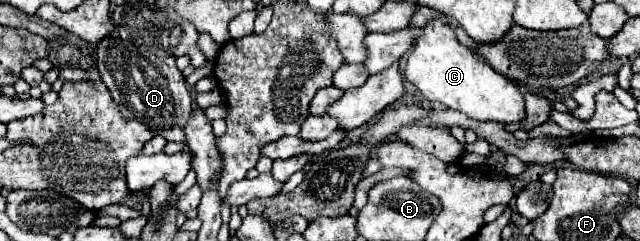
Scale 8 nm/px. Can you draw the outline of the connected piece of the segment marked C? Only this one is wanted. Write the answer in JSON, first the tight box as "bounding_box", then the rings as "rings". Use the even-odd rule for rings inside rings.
{"bounding_box":[404,21,524,123],"rings":[[[430,21],[420,29],[404,75],[428,101],[438,101],[450,109],[462,111],[470,119],[520,123],[524,117],[524,97],[518,93],[518,87],[480,61],[468,47],[460,45],[454,31],[440,21]]]}

